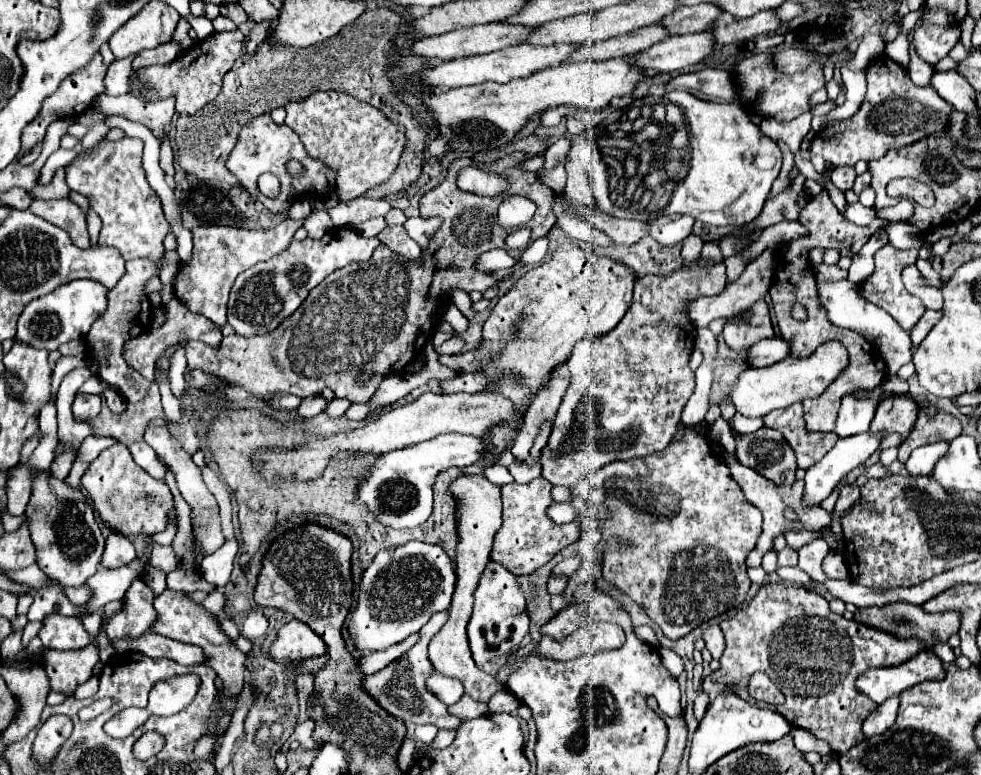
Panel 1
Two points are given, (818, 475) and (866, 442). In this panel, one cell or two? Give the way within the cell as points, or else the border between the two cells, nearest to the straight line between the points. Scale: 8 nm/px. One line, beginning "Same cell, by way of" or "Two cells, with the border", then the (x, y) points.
Same cell, by way of (820, 471)

